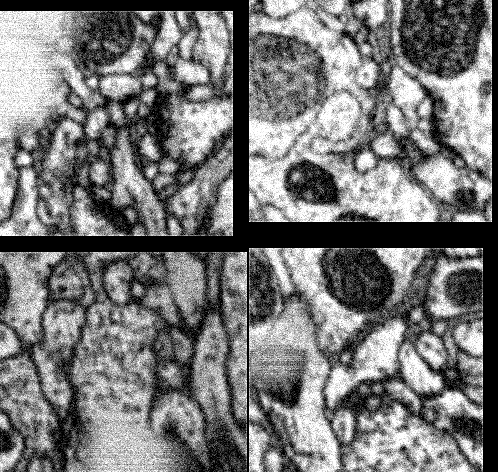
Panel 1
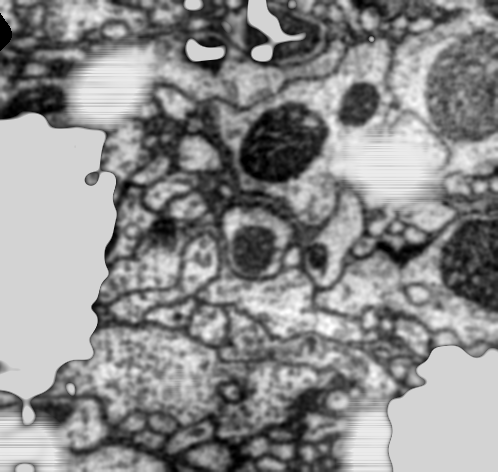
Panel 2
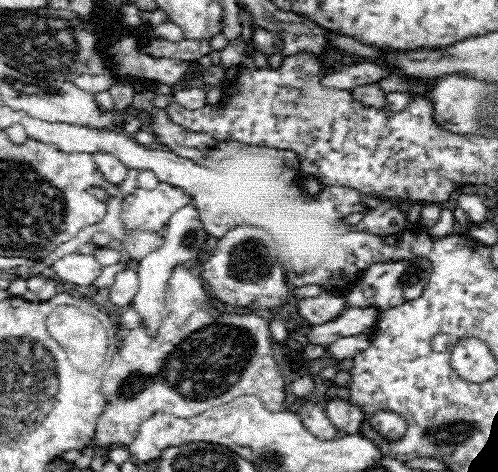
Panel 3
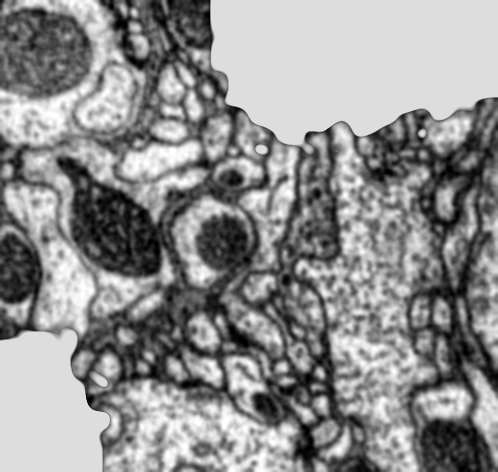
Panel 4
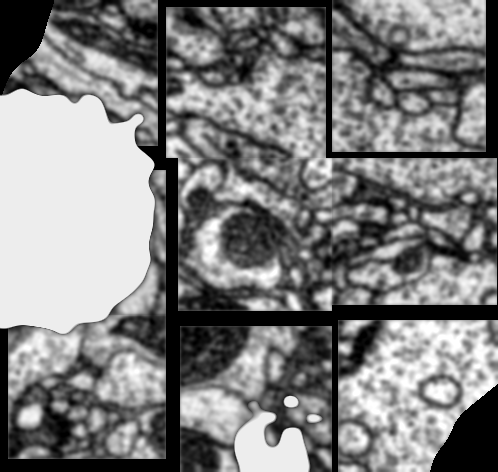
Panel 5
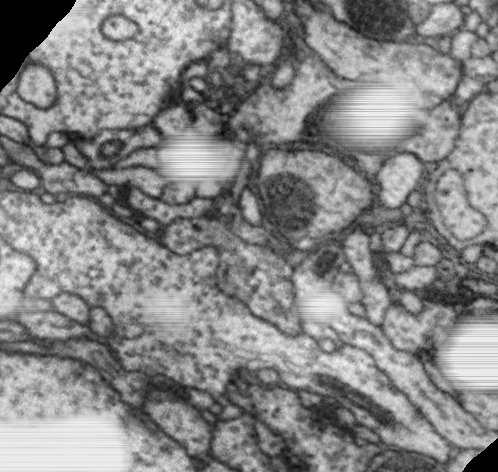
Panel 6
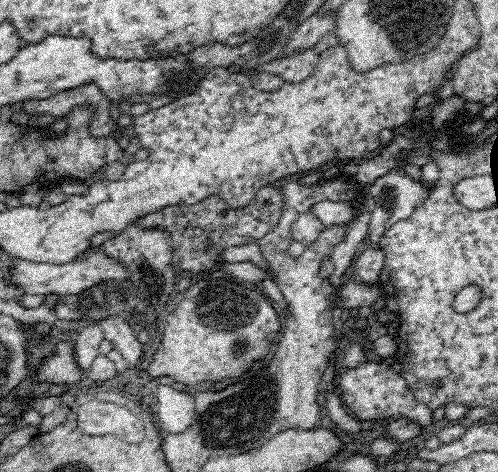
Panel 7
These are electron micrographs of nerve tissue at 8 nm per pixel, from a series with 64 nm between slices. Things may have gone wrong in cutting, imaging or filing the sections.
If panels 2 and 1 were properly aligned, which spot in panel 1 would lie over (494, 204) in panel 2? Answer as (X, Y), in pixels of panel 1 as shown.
(383, 31)

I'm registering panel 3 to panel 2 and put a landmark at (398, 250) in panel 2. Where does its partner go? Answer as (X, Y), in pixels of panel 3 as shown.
(110, 237)

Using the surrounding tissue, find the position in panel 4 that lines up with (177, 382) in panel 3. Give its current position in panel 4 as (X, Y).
(89, 209)

